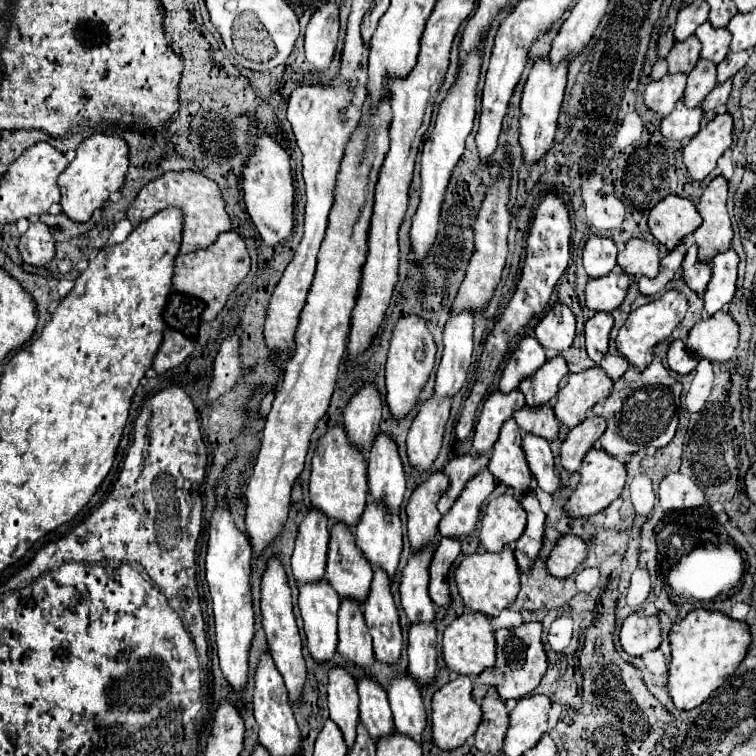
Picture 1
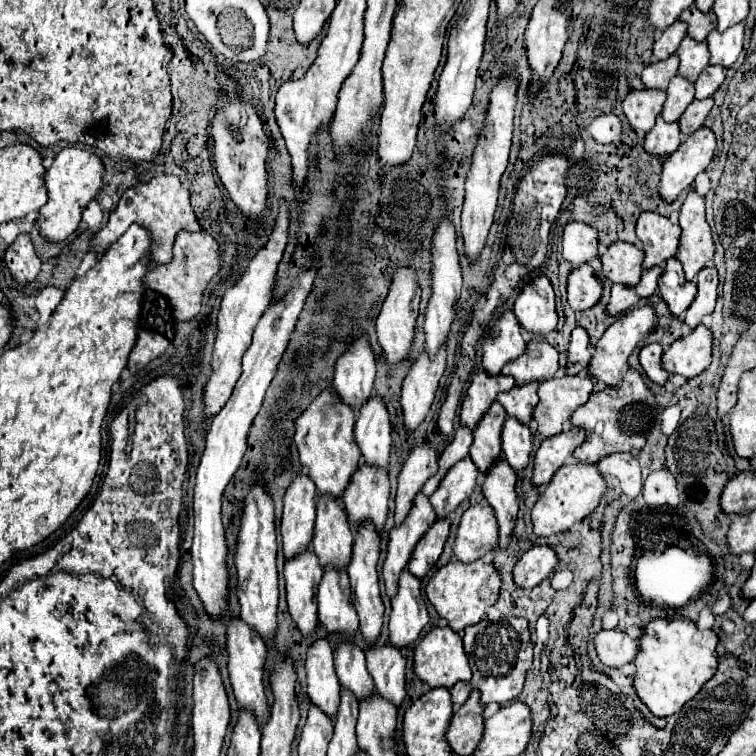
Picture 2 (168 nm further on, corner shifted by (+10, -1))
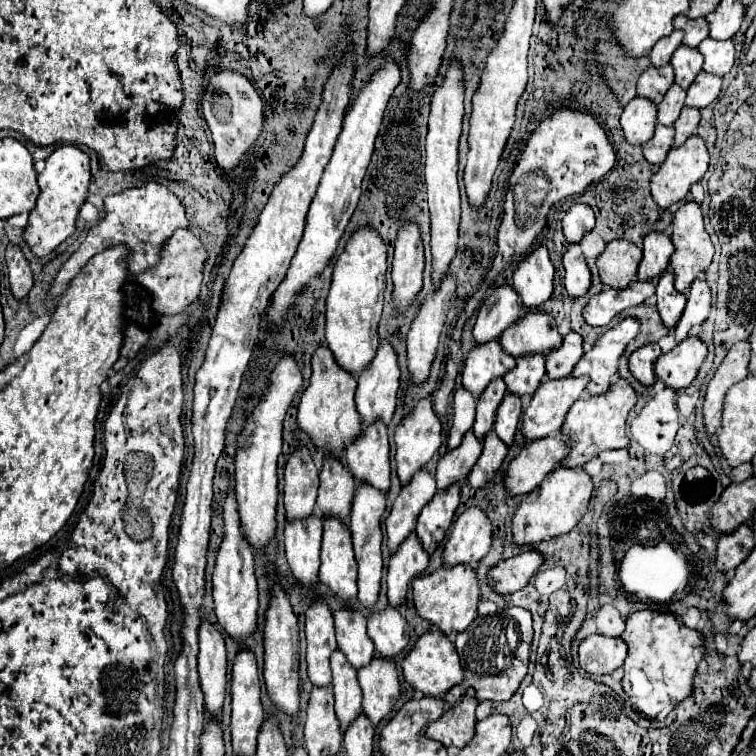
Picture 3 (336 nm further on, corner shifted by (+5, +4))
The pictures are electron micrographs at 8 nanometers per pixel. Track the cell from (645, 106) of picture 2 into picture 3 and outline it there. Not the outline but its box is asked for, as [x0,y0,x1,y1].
[621,99,657,145]

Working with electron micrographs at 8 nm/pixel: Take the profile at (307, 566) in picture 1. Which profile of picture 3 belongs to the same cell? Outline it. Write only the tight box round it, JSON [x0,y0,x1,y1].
[285,449,319,519]

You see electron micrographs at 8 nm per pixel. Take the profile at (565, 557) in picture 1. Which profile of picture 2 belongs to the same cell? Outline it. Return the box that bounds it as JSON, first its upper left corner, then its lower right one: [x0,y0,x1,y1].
[514,546,560,588]

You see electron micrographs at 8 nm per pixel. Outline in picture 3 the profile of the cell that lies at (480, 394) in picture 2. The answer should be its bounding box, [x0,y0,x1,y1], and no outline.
[461,341,515,397]

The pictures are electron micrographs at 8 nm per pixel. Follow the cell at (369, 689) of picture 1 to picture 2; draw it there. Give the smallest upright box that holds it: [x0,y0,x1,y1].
[334,644,374,700]

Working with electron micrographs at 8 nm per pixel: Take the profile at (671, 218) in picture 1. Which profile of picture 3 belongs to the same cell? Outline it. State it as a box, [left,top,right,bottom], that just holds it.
[637,233,675,281]

